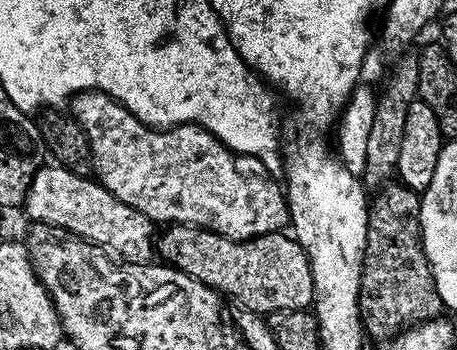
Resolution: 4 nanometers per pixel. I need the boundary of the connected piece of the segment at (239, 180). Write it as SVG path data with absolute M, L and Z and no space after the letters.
M86 90L72 99L73 110L72 117L77 119L81 125L81 130L89 142L88 157L93 158L93 166L97 169L96 177L101 185L105 186L119 201L137 209L154 223L165 222L164 224L188 224L194 228L202 230L212 230L214 234L222 234L225 238L231 238L234 242L244 242L247 238L258 238L261 234L271 234L282 229L281 214L283 218L283 190L273 182L268 182L265 178L248 178L243 171L237 167L238 159L234 157L230 150L225 147L224 142L220 142L214 134L208 130L194 126L192 124L182 124L172 128L147 128L144 122L141 122L133 113L131 113L121 103L116 102L109 94L102 94L100 90Z

